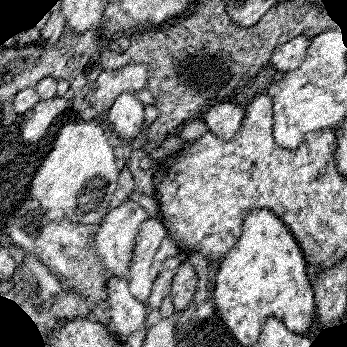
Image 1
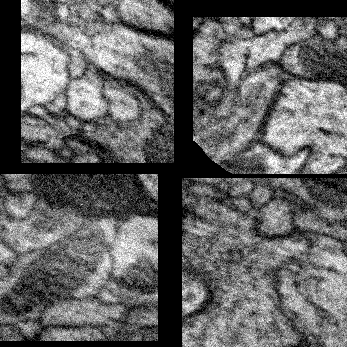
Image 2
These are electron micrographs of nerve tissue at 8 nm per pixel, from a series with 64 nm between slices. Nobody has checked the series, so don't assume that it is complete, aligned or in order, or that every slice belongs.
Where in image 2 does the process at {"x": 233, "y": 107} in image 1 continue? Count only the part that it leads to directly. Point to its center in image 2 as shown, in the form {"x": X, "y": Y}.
{"x": 273, "y": 219}

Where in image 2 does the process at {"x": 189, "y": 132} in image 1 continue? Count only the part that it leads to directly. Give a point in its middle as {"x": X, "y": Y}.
{"x": 260, "y": 195}

